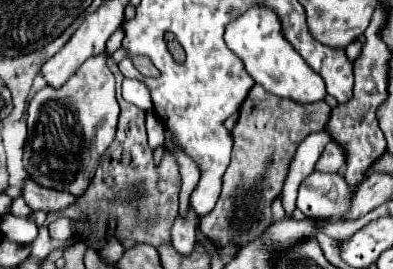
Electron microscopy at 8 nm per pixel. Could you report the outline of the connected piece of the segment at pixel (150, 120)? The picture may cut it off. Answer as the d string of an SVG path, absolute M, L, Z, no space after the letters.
M146 111L146 129L148 129L148 143L150 147L164 145L164 125L156 111Z

